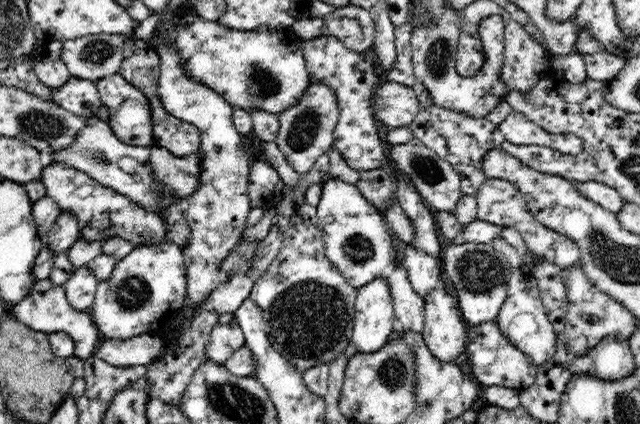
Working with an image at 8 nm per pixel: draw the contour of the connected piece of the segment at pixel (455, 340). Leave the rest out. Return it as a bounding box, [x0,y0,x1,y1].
[422,286,468,366]

